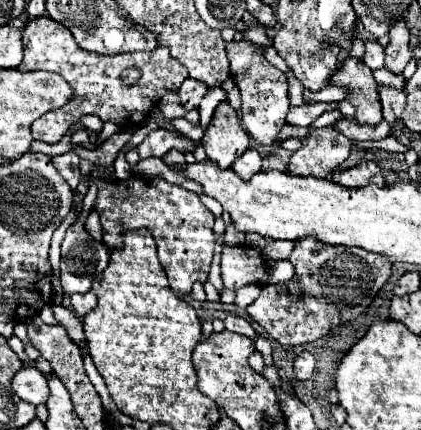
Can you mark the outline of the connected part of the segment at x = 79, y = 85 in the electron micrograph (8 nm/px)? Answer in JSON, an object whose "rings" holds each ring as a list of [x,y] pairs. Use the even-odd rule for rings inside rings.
{"rings":[[[47,16],[37,18],[25,26],[23,62],[19,68],[25,72],[31,70],[57,72],[65,80],[69,80],[75,90],[73,102],[65,104],[59,110],[51,110],[33,122],[31,126],[33,138],[47,144],[57,144],[67,134],[67,130],[85,114],[95,114],[103,122],[113,122],[119,128],[133,128],[143,122],[143,118],[155,108],[155,104],[163,98],[165,92],[177,92],[181,82],[189,76],[185,66],[171,58],[169,50],[161,46],[155,48],[153,52],[133,52],[117,56],[103,56],[81,50],[73,40],[71,32]],[[129,66],[137,66],[141,70],[141,80],[135,86],[127,88],[121,84],[119,74]]]}

